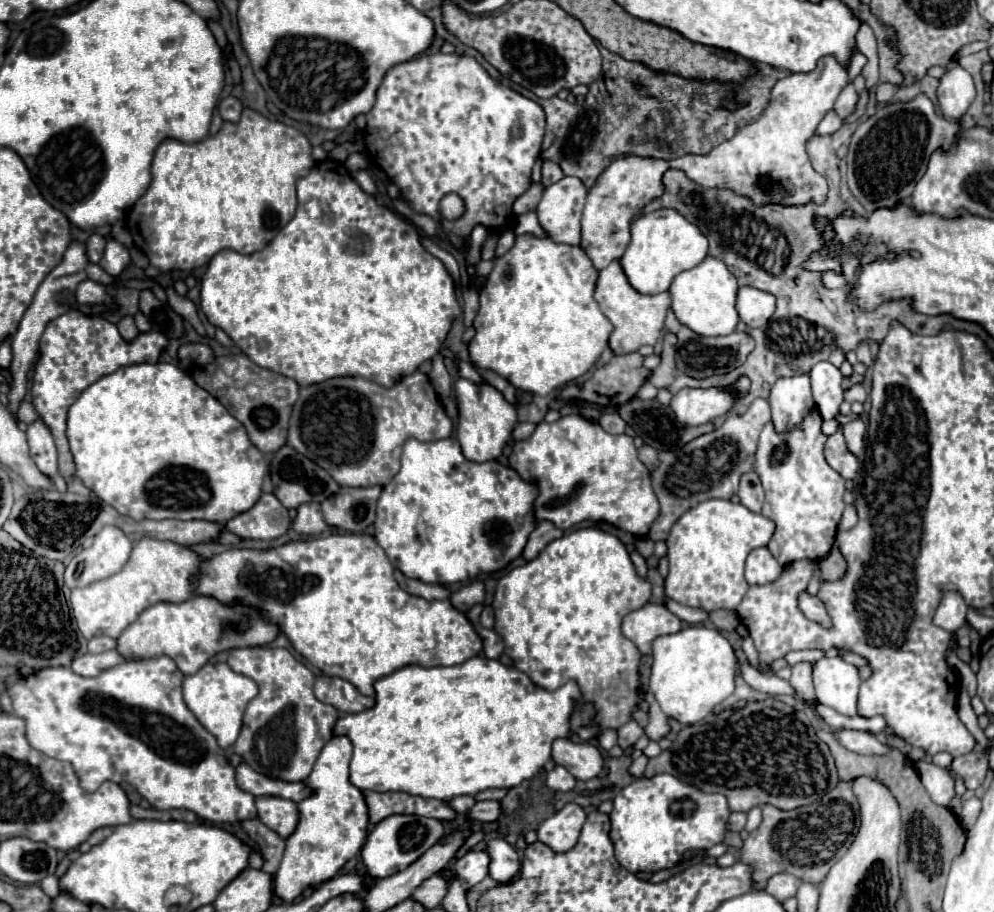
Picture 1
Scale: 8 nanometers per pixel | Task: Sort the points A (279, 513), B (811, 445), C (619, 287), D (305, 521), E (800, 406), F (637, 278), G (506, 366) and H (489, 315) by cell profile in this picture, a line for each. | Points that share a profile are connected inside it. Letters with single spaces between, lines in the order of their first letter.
A
B
C
D
E
F
G H

